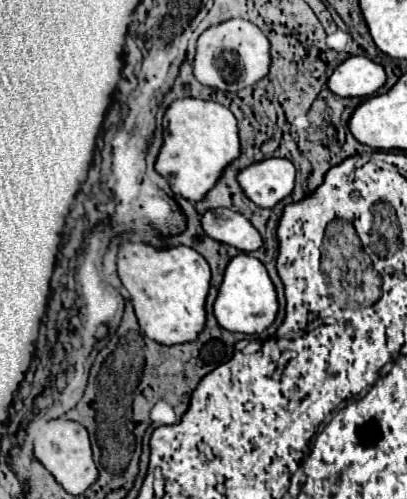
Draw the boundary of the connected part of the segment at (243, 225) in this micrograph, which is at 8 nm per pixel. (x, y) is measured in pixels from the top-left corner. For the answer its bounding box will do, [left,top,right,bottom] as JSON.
[201,208,263,252]

